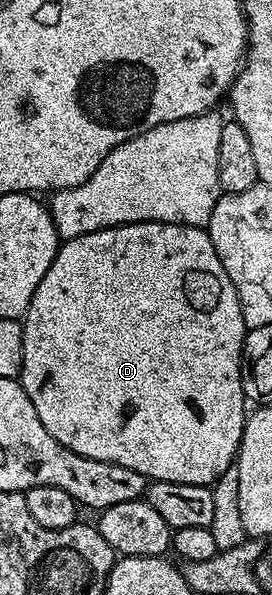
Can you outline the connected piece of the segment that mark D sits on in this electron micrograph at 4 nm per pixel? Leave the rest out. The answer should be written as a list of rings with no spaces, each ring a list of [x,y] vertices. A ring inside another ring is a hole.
[[[132,222],[126,226],[112,226],[78,238],[66,238],[58,245],[55,260],[51,268],[47,268],[47,276],[39,280],[39,288],[35,288],[35,296],[31,296],[31,304],[23,319],[23,368],[19,381],[21,387],[27,392],[27,396],[31,396],[31,404],[35,404],[35,412],[39,412],[39,420],[43,420],[43,428],[47,428],[47,432],[51,432],[51,436],[55,436],[55,440],[59,440],[63,448],[71,448],[71,452],[79,456],[87,456],[91,460],[107,460],[111,464],[123,464],[123,468],[135,468],[135,472],[139,472],[147,480],[212,487],[213,483],[221,479],[223,472],[227,472],[234,465],[237,449],[241,446],[245,431],[247,399],[243,392],[243,380],[241,379],[241,354],[245,350],[246,333],[245,317],[241,311],[241,301],[235,292],[235,284],[231,276],[227,276],[227,268],[223,268],[219,260],[219,252],[215,252],[215,244],[211,240],[208,229],[163,222]]]

